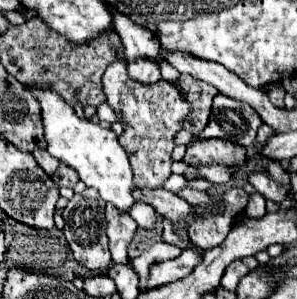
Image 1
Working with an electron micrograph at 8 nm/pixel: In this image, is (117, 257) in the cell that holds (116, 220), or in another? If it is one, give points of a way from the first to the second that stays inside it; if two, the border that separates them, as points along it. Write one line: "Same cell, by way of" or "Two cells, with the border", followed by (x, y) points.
Same cell, by way of (113, 248)

